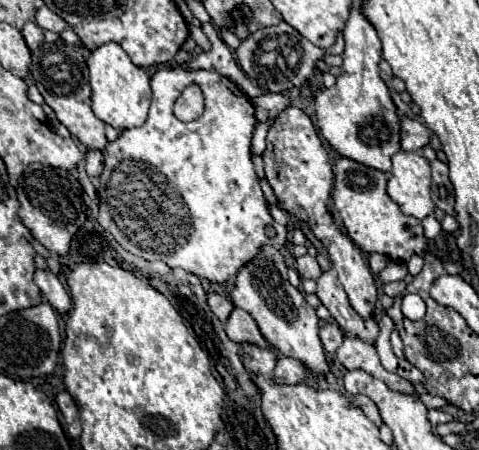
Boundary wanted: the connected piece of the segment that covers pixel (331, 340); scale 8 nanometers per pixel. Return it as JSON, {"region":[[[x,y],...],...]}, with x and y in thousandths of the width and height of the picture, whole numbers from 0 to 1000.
{"region":[[[685,716],[676,729],[668,729],[668,756],[672,756],[676,778],[697,787],[718,756],[718,738],[710,733],[710,724],[701,716]]]}

